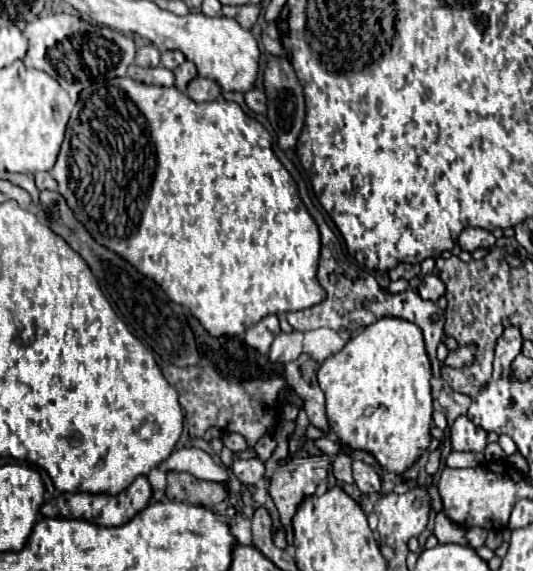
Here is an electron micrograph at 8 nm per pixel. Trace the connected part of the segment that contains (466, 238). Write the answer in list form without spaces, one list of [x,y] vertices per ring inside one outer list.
[[[467,227],[461,235],[459,235],[459,245],[463,251],[473,253],[475,249],[489,249],[495,245],[495,237],[485,231],[485,229],[477,229],[477,227]]]

